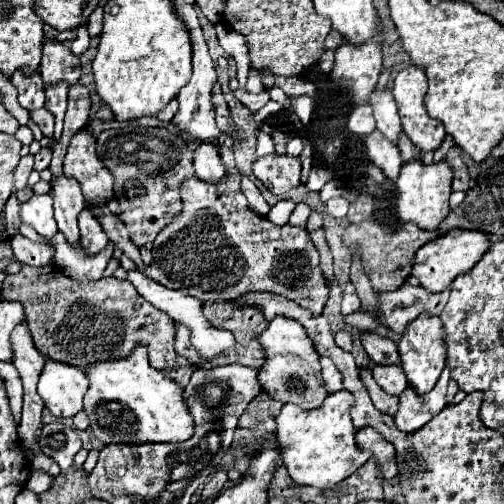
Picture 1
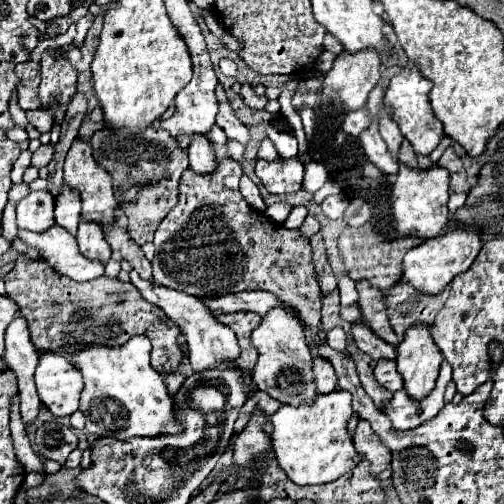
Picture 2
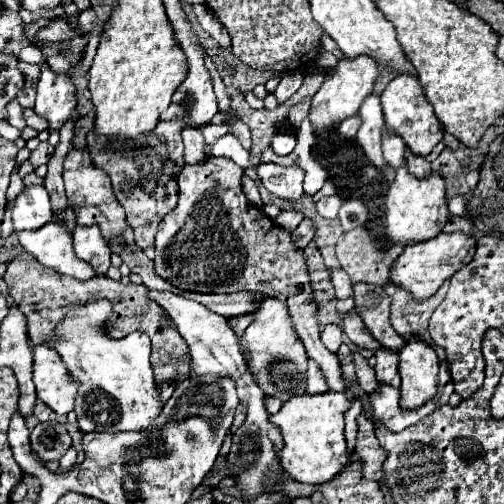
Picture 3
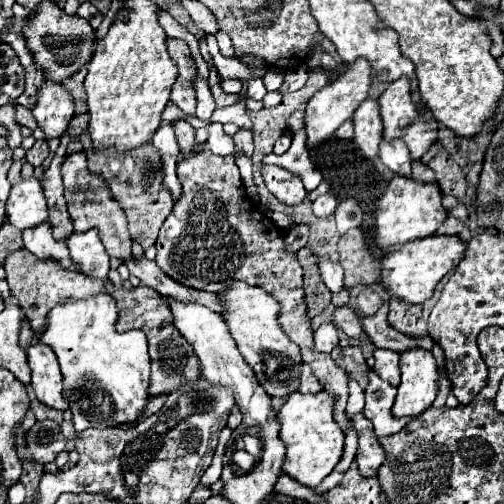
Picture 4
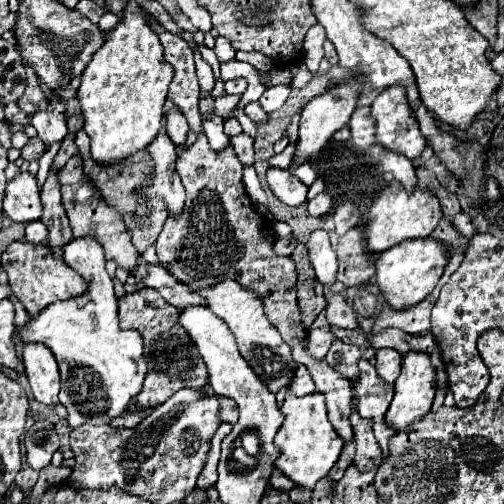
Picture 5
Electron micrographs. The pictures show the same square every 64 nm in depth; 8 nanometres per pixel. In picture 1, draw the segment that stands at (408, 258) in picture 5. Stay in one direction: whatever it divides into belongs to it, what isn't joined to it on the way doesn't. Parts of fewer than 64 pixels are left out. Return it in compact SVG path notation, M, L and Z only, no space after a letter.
M460 228L450 230L444 236L438 236L432 242L424 244L414 254L414 258L410 260L412 262L410 276L416 278L422 288L426 288L430 292L442 292L444 288L448 288L452 284L454 276L458 276L462 272L468 272L480 260L480 256L488 250L488 246L490 246L490 242L488 242L488 236L484 232L460 230Z

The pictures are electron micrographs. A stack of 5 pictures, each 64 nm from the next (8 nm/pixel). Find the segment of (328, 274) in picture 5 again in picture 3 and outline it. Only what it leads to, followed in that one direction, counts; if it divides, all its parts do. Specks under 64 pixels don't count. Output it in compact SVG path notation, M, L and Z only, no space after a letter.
M330 270L330 280L334 284L334 290L336 290L336 298L348 298L352 296L352 284L346 276L344 270Z

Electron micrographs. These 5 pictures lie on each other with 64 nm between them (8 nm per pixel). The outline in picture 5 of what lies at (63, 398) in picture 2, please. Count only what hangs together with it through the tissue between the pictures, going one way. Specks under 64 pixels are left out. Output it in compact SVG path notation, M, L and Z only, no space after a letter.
M24 344L24 368L32 394L42 404L58 404L58 364L44 344Z

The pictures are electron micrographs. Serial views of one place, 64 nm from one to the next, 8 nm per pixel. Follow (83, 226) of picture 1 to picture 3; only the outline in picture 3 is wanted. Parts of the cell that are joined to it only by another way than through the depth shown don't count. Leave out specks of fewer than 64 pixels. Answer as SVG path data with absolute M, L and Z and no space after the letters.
M76 226L72 232L74 238L74 254L92 264L98 276L104 276L106 270L110 268L110 248L108 244L104 244L100 230L96 226L88 226L88 228L80 228Z

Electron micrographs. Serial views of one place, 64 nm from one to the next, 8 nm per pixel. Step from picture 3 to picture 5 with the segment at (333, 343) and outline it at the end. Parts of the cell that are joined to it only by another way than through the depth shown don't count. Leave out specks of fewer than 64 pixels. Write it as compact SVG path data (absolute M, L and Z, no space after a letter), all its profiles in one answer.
M320 328L320 330L308 330L308 342L306 342L306 352L314 360L322 360L334 340L334 334L330 328Z

